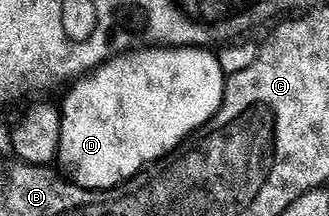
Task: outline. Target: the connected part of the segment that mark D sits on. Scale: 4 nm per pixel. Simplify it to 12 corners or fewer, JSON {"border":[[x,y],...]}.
{"border":[[145,46],[73,81],[59,164],[120,188],[212,120],[209,48]]}

